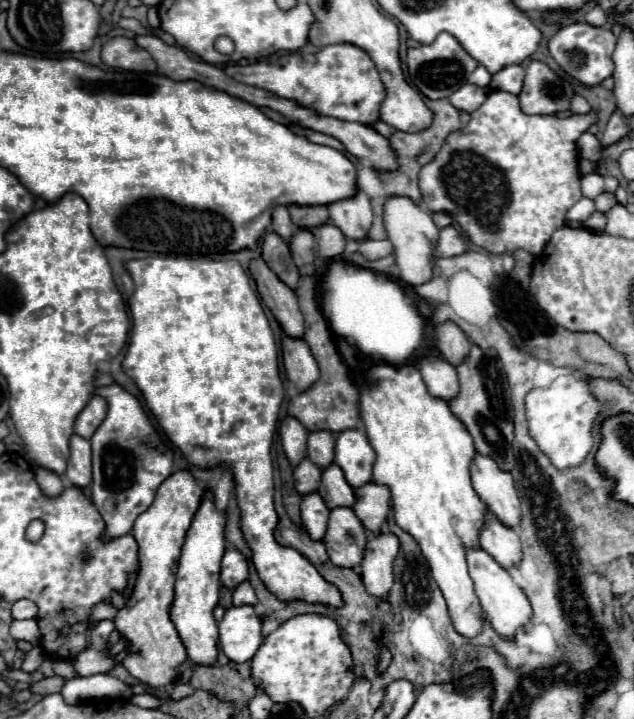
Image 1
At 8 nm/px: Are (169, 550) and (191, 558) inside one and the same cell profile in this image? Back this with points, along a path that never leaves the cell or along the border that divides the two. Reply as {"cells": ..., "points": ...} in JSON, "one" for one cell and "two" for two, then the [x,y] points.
{"cells":"two","points":[[180,637],[169,615],[172,602],[174,601],[175,567],[178,565],[188,528],[190,528],[196,510],[200,507],[205,489]]}

